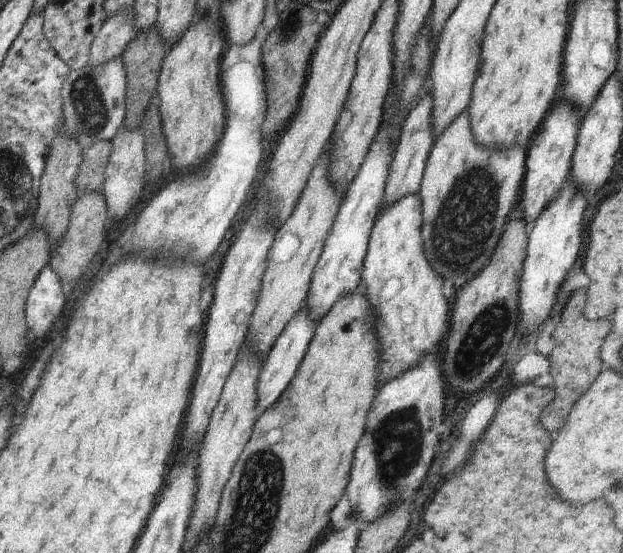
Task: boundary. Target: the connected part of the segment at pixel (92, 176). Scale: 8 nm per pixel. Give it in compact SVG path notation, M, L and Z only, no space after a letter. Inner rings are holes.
M108 140L98 141L86 150L77 175L78 194L102 190L111 151L111 142Z

